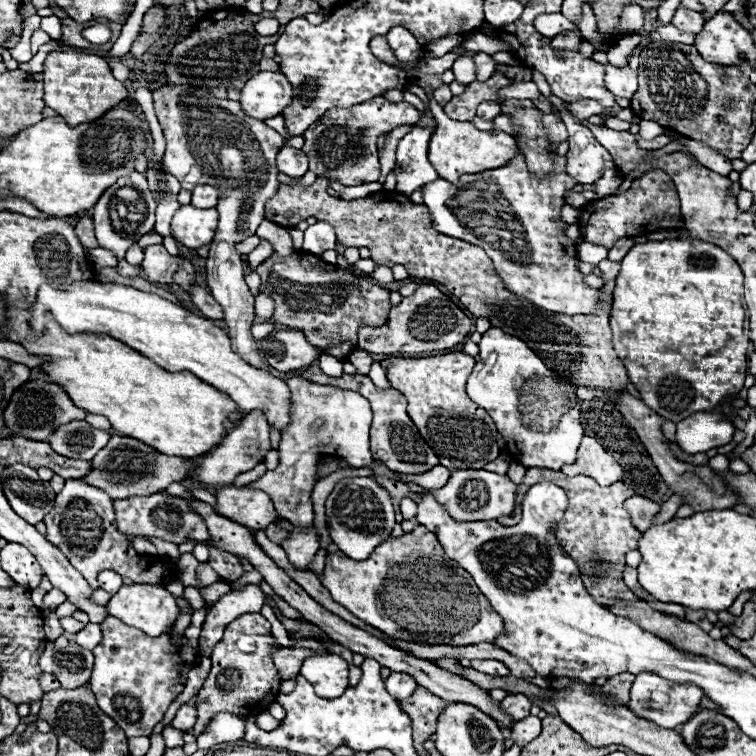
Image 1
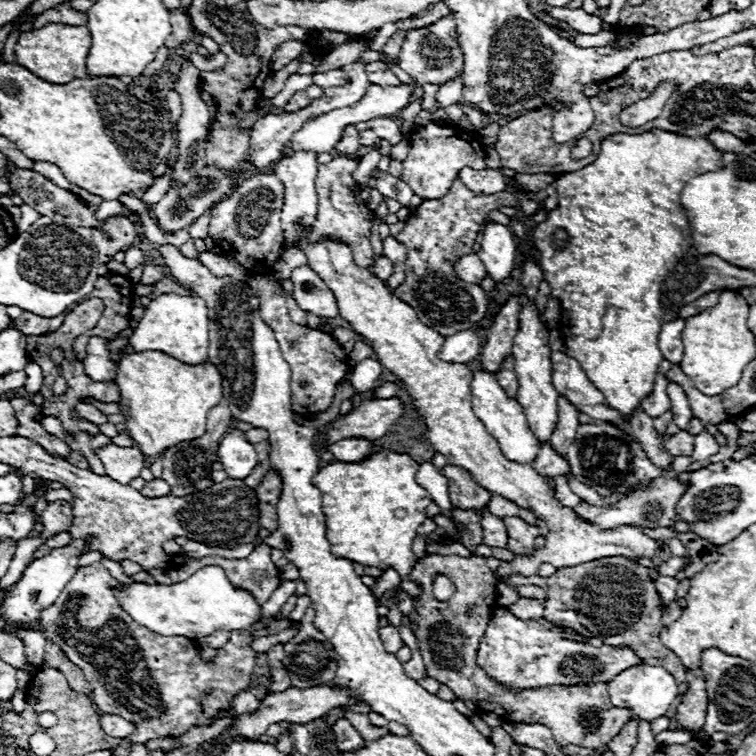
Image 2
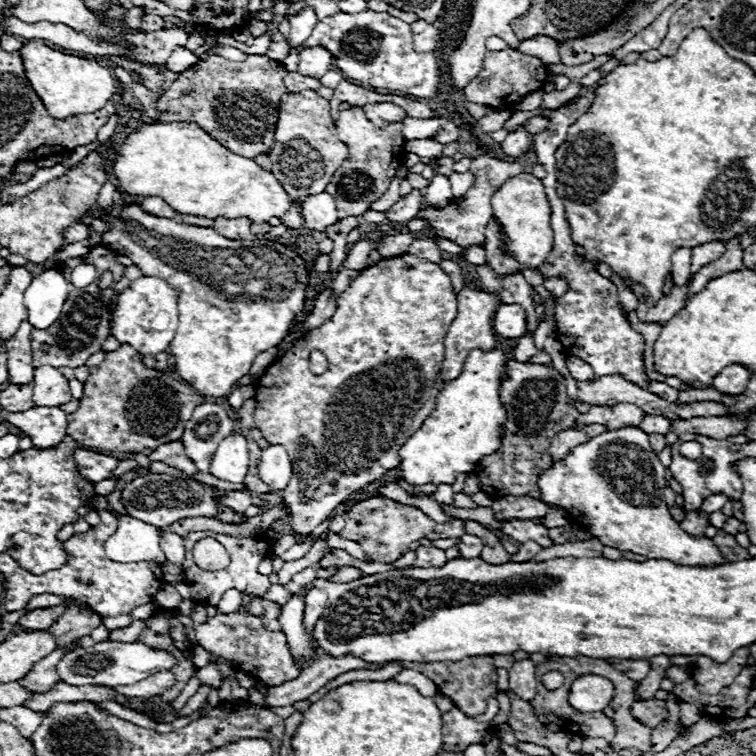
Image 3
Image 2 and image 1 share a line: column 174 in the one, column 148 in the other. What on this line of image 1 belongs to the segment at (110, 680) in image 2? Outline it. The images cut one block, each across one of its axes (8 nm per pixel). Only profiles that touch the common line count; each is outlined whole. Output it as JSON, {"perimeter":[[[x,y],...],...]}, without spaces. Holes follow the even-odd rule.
{"perimeter":[[[108,616],[100,626],[102,626],[102,642],[98,644],[98,648],[92,650],[96,662],[88,686],[96,694],[98,706],[126,732],[128,738],[148,736],[152,734],[154,726],[164,718],[170,702],[184,690],[186,674],[198,664],[200,654],[192,646],[188,646],[186,636],[178,636],[172,630],[168,630],[158,638],[152,638],[142,634],[138,628],[130,628],[118,622],[114,616]]]}

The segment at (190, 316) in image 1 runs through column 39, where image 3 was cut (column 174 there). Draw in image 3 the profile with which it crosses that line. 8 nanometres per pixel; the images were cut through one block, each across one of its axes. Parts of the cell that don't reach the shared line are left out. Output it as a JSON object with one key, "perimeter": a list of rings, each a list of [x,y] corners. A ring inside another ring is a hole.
{"perimeter":[[[142,276],[118,294],[118,304],[112,312],[112,332],[110,334],[120,344],[134,346],[134,350],[142,356],[164,352],[168,350],[168,344],[174,338],[176,324],[178,324],[176,302],[178,302],[178,294],[170,284],[154,276]]]}

